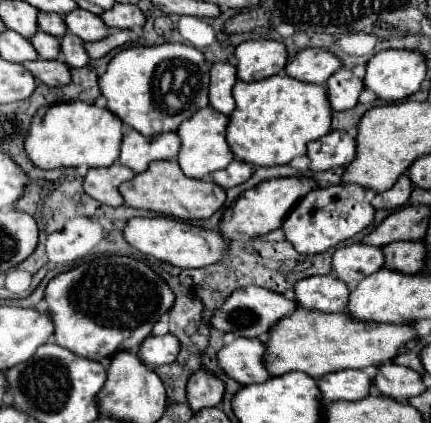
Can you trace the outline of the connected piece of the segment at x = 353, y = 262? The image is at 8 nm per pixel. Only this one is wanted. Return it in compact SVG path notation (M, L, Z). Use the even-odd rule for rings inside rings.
M351 244L335 250L333 270L345 284L357 284L383 266L383 250L367 244Z

